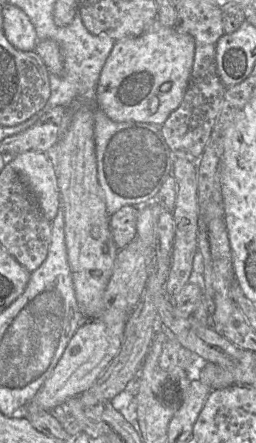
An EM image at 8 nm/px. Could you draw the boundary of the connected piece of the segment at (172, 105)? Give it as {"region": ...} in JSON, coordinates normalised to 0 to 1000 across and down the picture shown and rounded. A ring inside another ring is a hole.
{"region":[[[605,43],[578,65],[531,84],[457,93],[418,131],[379,192],[371,230],[438,273],[566,275],[629,284],[707,233],[734,194],[758,135],[762,93],[730,74],[699,74],[680,61],[645,61]]]}

